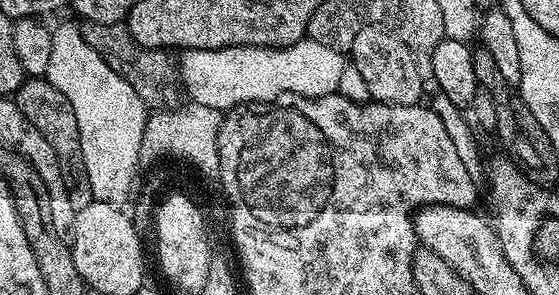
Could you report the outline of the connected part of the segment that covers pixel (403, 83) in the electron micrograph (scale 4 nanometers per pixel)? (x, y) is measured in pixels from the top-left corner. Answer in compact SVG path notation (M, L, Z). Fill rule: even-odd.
M363 28L361 34L353 38L349 60L361 70L372 101L380 104L418 104L424 99L423 75L415 55L409 46L402 44L399 37L387 29Z

